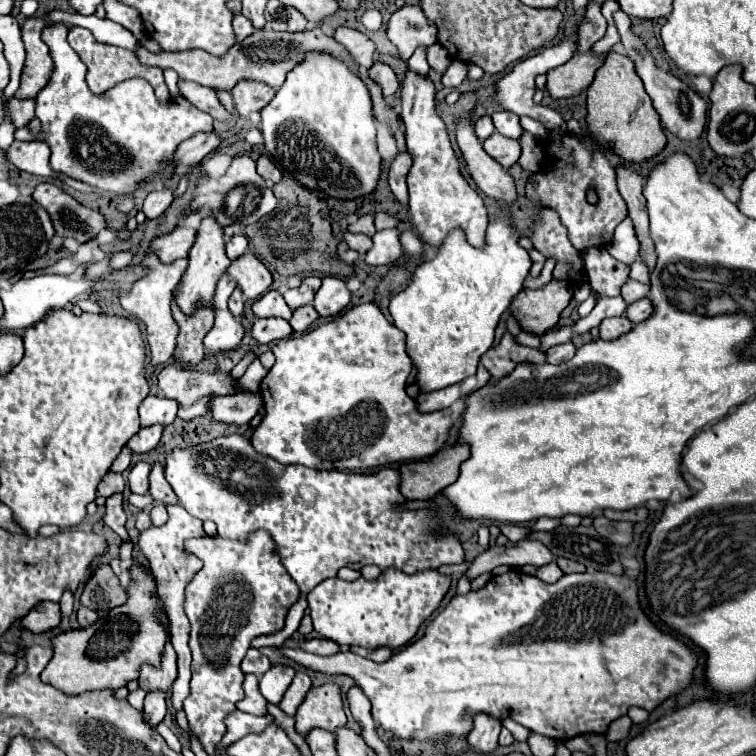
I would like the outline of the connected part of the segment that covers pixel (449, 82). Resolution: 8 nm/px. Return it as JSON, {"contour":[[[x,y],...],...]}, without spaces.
{"contour":[[[452,60],[450,68],[442,76],[442,84],[448,88],[458,88],[466,80],[466,76],[468,76],[468,66],[460,60]]]}

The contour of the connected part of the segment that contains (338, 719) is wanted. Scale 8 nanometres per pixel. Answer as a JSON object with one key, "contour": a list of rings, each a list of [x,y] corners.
{"contour":[[[326,682],[318,688],[310,688],[296,712],[296,730],[306,736],[312,728],[334,732],[342,724],[346,724],[346,714],[342,708],[340,686]]]}

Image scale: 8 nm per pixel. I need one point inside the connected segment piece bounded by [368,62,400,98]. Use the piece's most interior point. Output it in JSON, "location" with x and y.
{"location":[383,75]}

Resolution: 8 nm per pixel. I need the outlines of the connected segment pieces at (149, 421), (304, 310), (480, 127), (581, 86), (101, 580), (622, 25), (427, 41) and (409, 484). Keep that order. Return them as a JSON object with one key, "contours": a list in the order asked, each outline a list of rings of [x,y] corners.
{"contours":[[[[148,396],[142,400],[138,412],[140,412],[140,426],[152,426],[152,424],[172,424],[176,418],[178,402],[162,396]]],[[[306,304],[306,306],[298,308],[288,322],[290,322],[290,326],[292,326],[294,332],[304,332],[304,330],[308,330],[308,326],[310,326],[316,318],[318,318],[318,312],[314,310],[314,306]]],[[[482,116],[482,118],[478,118],[476,124],[474,124],[474,130],[476,130],[476,136],[478,136],[480,140],[486,140],[486,138],[494,132],[492,118],[490,118],[490,116]]],[[[594,52],[574,54],[572,60],[550,70],[546,84],[550,96],[552,98],[578,96],[592,84],[596,70],[604,64],[604,58],[606,54],[594,54]]],[[[102,564],[96,568],[94,576],[86,582],[80,604],[106,616],[112,608],[126,604],[126,600],[128,600],[128,594],[120,586],[120,580],[116,578],[116,574],[108,564]]],[[[622,10],[614,12],[614,22],[620,32],[620,44],[626,50],[626,56],[636,64],[636,72],[642,78],[646,92],[652,98],[654,108],[658,110],[658,114],[662,118],[662,126],[682,140],[698,140],[700,134],[704,132],[704,126],[706,126],[706,110],[708,110],[706,100],[700,94],[696,94],[686,82],[676,78],[672,72],[666,72],[656,66],[654,56],[648,52],[642,38],[630,30],[630,16],[628,14],[624,14]]],[[[404,6],[392,14],[386,36],[398,48],[400,58],[408,62],[416,46],[432,46],[438,42],[438,28],[424,16],[420,6]]],[[[456,442],[442,448],[428,460],[416,460],[400,466],[402,494],[408,500],[430,500],[438,496],[446,486],[458,480],[458,468],[470,458],[470,446]]]]}

